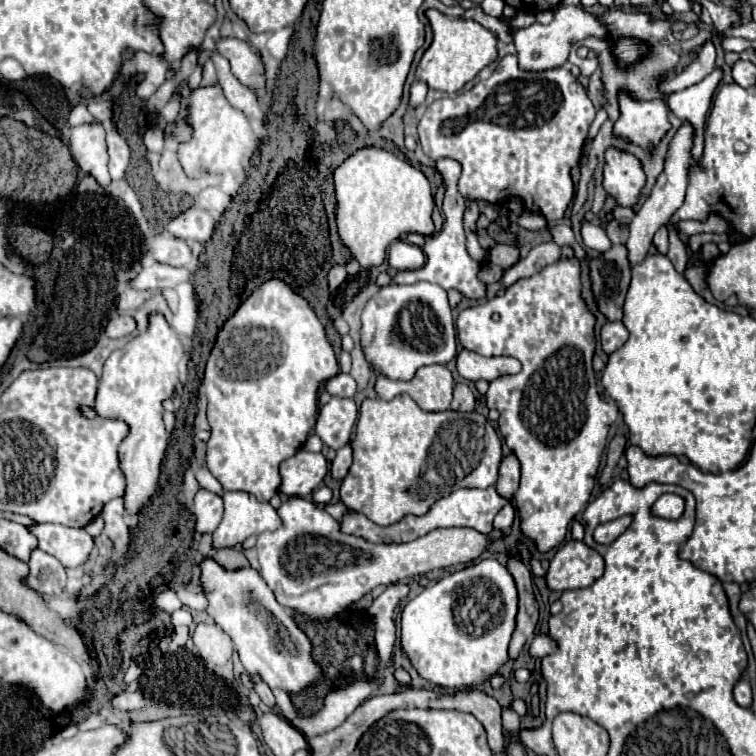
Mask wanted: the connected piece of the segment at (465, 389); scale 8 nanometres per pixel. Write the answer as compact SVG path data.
M455 384L453 388L453 402L451 402L451 410L463 410L463 412L471 412L475 408L475 396L471 392L471 388L467 384Z

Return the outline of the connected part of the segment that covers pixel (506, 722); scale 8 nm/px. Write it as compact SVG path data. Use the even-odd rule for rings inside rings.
M505 708L503 710L503 728L505 730L519 730L519 716L515 714L515 710L511 708Z

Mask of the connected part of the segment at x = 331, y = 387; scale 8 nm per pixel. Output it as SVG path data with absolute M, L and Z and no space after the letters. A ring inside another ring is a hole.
M339 372L339 374L333 376L331 380L327 380L325 390L327 390L329 394L333 394L333 396L353 398L353 394L355 394L355 390L357 390L357 384L355 384L355 380L353 380L349 374Z

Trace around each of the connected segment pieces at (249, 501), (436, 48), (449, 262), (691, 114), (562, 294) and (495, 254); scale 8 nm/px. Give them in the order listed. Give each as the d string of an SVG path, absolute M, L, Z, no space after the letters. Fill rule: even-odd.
M223 492L225 514L219 528L213 532L215 546L235 546L251 534L275 530L281 520L269 502L259 502L249 492Z
M425 10L425 16L429 18L433 30L433 42L417 64L415 80L425 82L431 90L453 94L461 90L469 80L473 80L483 66L497 58L497 40L493 32L489 32L481 24L465 18L445 16L439 10Z
M439 160L437 162L437 170L441 172L443 180L447 182L447 192L445 192L445 200L443 200L443 216L445 216L445 222L443 222L443 230L433 234L433 236L427 236L427 242L423 246L423 252L425 252L425 264L417 270L405 270L405 272L397 272L391 280L397 282L397 284L415 284L415 282L435 282L439 286L443 286L445 290L449 288L455 288L459 290L461 294L477 300L481 296L485 296L485 284L477 278L477 272L479 272L479 264L467 254L465 250L465 232L463 232L463 210L465 210L465 198L457 192L457 178L459 178L459 172L461 172L461 166L455 162L455 160Z
M715 66L715 70L705 76L701 82L675 92L669 96L669 108L683 120L687 120L693 126L693 146L691 156L695 164L701 164L701 152L703 152L703 130L705 130L705 116L711 106L711 96L715 88L719 86L723 78L723 70Z
M571 258L545 266L539 274L511 284L507 294L463 308L455 324L457 340L463 348L481 356L515 356L523 364L519 374L489 382L487 406L501 414L499 432L521 464L521 484L513 496L521 518L521 532L539 552L549 552L565 540L569 522L585 510L607 444L609 426L619 414L617 406L607 406L597 394L597 378L591 366L595 318L581 300L581 264L577 258ZM493 312L499 314L499 320L491 318Z
M497 244L493 250L489 250L491 262L501 266L501 268L509 268L519 260L519 250L515 246L509 244Z

